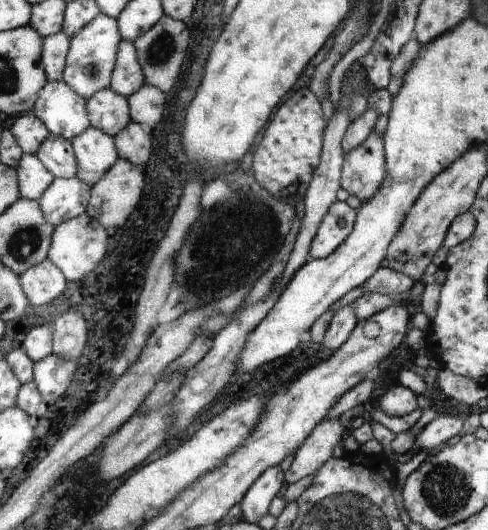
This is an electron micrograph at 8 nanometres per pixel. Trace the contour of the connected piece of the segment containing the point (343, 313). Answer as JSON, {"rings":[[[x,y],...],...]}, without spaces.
{"rings":[[[344,301],[341,302],[336,306],[336,313],[323,335],[321,344],[326,349],[335,352],[347,341],[357,325],[358,315],[356,315],[355,309],[351,305],[345,304]]]}

